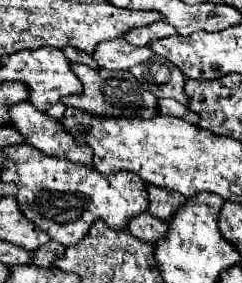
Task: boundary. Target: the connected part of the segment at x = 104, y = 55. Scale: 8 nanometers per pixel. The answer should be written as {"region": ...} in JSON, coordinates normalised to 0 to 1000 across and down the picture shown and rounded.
{"region":[[[508,131],[467,145],[426,145],[384,180],[384,208],[401,216],[401,230],[467,251],[541,244],[566,223],[616,216],[632,194],[640,187],[607,166],[541,166],[533,152],[508,152]]]}

